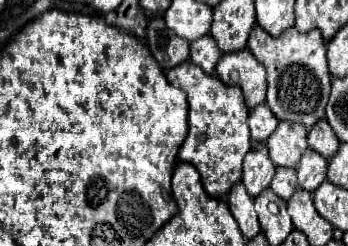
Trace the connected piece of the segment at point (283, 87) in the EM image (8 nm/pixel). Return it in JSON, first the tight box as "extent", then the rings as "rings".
{"extent":[248,26,332,130],"rings":[[[254,26],[250,32],[248,48],[268,72],[266,104],[278,116],[278,120],[298,122],[306,130],[310,130],[312,124],[326,118],[326,104],[330,96],[332,74],[326,64],[326,44],[318,30],[300,34],[296,28],[290,28],[282,36],[272,38],[266,30],[262,30],[260,26]]]}

